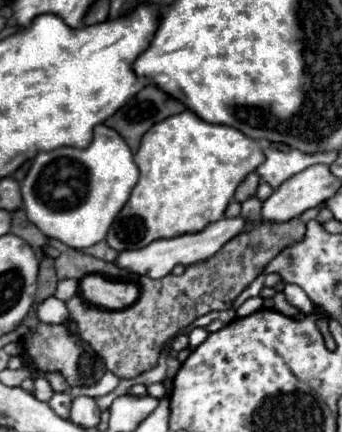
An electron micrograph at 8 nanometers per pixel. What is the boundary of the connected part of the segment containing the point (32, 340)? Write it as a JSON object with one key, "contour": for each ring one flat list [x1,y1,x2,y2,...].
{"contour":[[35,308,29,312,29,316,25,318,27,324,31,326,29,332,23,336,23,342,25,342,25,348,29,352,29,356,33,358,35,366,47,374,47,372,59,372,63,374,63,378,67,380,69,388,75,388,75,386,91,386,97,382,99,378,99,360,83,360,81,362,81,354,83,352,93,352,89,344,85,344,83,340,79,340,75,334,69,334,67,326,65,324,55,324,55,326,47,326,47,324,41,324,35,316]]}

